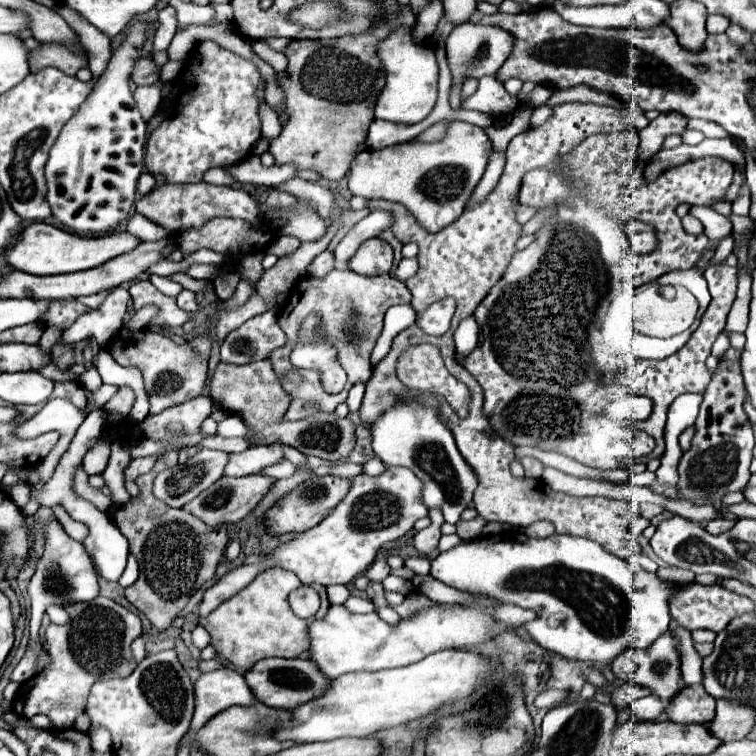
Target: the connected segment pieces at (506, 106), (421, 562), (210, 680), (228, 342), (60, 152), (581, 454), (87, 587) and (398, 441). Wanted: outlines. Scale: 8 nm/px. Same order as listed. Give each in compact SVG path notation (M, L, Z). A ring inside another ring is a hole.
M492 74L492 76L480 78L480 86L478 86L476 94L468 96L460 104L460 108L462 110L480 110L490 116L504 116L504 114L514 112L514 108L518 108L518 98L508 94L504 84L496 78L496 74Z
M416 556L416 558L408 558L406 560L406 566L414 570L414 574L428 574L428 560L422 558L422 556Z
M230 668L206 672L196 680L196 710L190 732L196 734L210 718L230 706L250 706L256 702L254 692L246 684L244 674Z
M278 308L250 318L232 330L220 348L222 360L230 364L250 364L266 360L272 350L286 344L286 334L278 326Z
M132 22L128 36L112 52L98 86L94 86L78 114L74 114L74 118L62 128L62 134L50 150L46 180L52 214L64 230L80 236L102 236L114 232L120 220L130 218L132 212L136 182L144 164L146 122L138 112L128 82L134 62L140 58L146 42L146 28L148 22Z
M636 130L594 134L586 138L584 144L576 146L570 154L564 154L556 170L532 170L524 176L520 188L520 204L526 204L536 212L548 210L552 206L556 206L556 210L536 232L536 240L522 252L514 254L510 266L506 268L506 274L494 284L494 290L490 290L490 294L476 308L474 316L480 324L480 342L464 364L464 368L482 386L482 412L484 416L488 416L496 436L514 446L538 446L540 450L552 450L570 456L586 466L608 470L628 468L630 464L646 457L630 456L630 450L622 450L622 438L614 442L614 428L622 427L617 417L618 404L624 400L624 396L634 394L654 400L650 418L644 422L634 422L634 426L640 430L633 428L633 438L640 438L642 432L646 436L645 432L648 432L656 438L656 448L664 446L666 414L674 398L684 392L703 394L711 381L712 371L704 362L710 356L712 342L724 330L728 312L736 300L736 268L722 266L722 282L708 282L712 304L704 312L698 330L690 336L686 346L682 346L682 350L678 350L670 358L638 360L632 368L627 368L627 356L633 356L632 334L636 316L634 308L625 307L634 296L635 289L642 284L654 282L666 272L692 268L710 244L704 234L694 236L684 232L682 222L676 214L676 206L680 202L686 202L686 194L708 194L708 188L712 184L732 182L734 178L734 168L728 160L720 156L706 156L668 168L656 180L646 180L642 154L638 161L639 149L640 137ZM636 220L650 222L658 230L658 252L638 256L632 250L628 242L628 230L630 222ZM606 372L616 372L612 384L600 382L602 374Z
M50 518L44 522L44 554L40 556L40 560L36 564L36 572L30 580L28 592L30 592L31 602L29 645L39 639L42 614L46 612L48 606L90 602L98 596L98 574L94 570L94 564L90 562L90 556L86 554L82 542L72 540L56 518Z
M398 402L378 416L370 426L372 450L386 466L404 466L414 470L424 482L424 502L428 508L438 506L444 512L444 520L456 524L464 508L468 508L476 490L476 478L462 454L454 444L454 436L446 424L442 424L440 410L424 406L420 402Z

